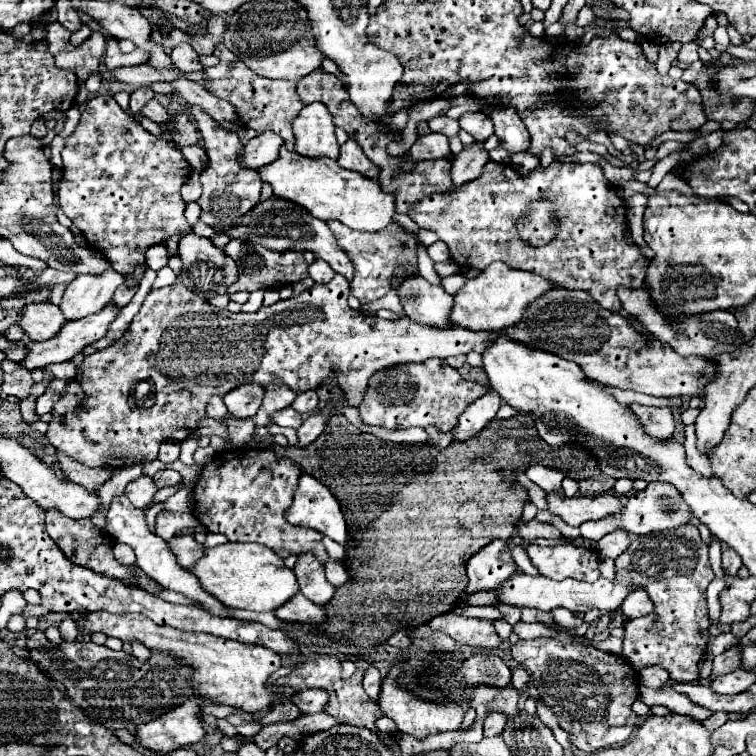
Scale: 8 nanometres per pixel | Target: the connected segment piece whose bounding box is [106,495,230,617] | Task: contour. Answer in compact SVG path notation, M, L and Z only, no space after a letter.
M124 495L116 497L112 501L112 507L108 511L108 533L116 537L116 541L120 543L126 543L134 549L136 553L136 565L148 575L152 577L158 585L162 585L164 589L170 589L170 591L176 591L188 599L192 599L194 603L200 603L208 613L212 615L218 615L218 617L228 617L228 607L224 603L220 603L216 597L212 597L204 587L202 583L198 581L196 575L192 575L188 569L180 567L180 563L176 561L176 555L172 553L170 545L158 537L156 533L152 533L148 529L148 523L146 523L146 511L144 509L138 509L138 507L132 507L132 503L128 503L128 499Z

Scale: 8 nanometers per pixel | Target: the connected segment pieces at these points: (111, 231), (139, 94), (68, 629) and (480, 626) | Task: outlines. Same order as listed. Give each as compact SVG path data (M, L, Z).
M92 97L92 99L88 99L88 101L84 103L84 107L82 107L82 119L80 119L76 131L66 139L66 145L64 145L64 149L62 149L62 161L64 161L64 163L62 163L64 177L62 177L62 181L60 181L60 207L62 207L62 211L72 219L72 223L82 231L82 235L86 237L86 241L88 241L92 247L96 247L98 251L102 251L104 257L112 263L112 267L116 267L116 271L120 271L120 273L124 273L124 275L132 273L134 265L144 265L144 263L146 263L146 261L144 261L144 253L146 253L146 249L148 249L152 243L162 243L162 241L166 241L170 235L178 233L180 229L190 229L188 221L184 219L184 207L186 207L186 203L184 203L182 197L180 197L180 187L186 183L186 179L188 179L188 175L190 175L190 165L188 165L188 161L186 161L186 159L182 157L182 153L180 153L178 149L174 149L168 141L150 135L150 133L134 119L134 115L130 115L128 111L124 111L112 97Z
M140 87L136 89L132 95L130 95L130 113L134 115L140 115L142 113L142 107L154 99L154 91L150 87Z
M70 617L62 619L62 623L60 623L58 629L60 629L60 635L62 635L64 641L72 641L72 639L76 639L76 631L78 631L78 627L76 627L76 623L74 623Z
M444 613L444 615L428 621L428 625L430 625L430 629L450 635L458 643L472 645L476 649L498 647L498 643L500 643L494 625L488 619L466 619L466 617L458 617L452 613Z

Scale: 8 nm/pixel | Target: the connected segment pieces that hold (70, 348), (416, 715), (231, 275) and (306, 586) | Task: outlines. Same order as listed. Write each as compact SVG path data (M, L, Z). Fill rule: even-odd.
M110 303L102 311L92 313L86 319L68 321L56 337L44 343L32 343L30 353L26 355L22 365L26 369L42 369L44 365L50 365L50 363L70 361L80 349L104 337L112 321L118 317L118 313L120 313L120 307Z
M394 665L386 677L386 681L382 683L382 693L380 693L380 699L378 699L378 705L380 709L384 711L386 717L390 717L398 731L400 733L406 733L406 735L412 735L420 741L424 741L426 737L430 735L436 735L436 733L442 733L442 731L452 731L452 729L460 729L462 727L462 717L464 717L464 711L458 707L458 705L434 705L434 703L424 703L422 699L406 693L402 687L398 687L396 683L396 677L400 675L402 667L400 665Z
M188 233L180 239L178 245L178 255L182 259L182 273L180 279L182 283L196 295L200 295L202 299L214 295L214 291L226 291L228 285L232 285L238 277L238 265L234 263L234 259L230 259L222 249L218 249L212 239L208 237L200 237L196 233Z
M302 553L298 557L294 573L300 583L300 593L306 599L316 605L326 605L332 599L334 587L324 577L324 565L312 553Z

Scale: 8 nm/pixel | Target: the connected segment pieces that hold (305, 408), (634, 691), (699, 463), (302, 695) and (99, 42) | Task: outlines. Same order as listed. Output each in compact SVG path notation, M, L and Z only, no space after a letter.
M304 391L304 393L300 393L300 395L294 399L292 407L294 407L296 411L300 411L302 415L310 415L310 413L316 411L316 407L318 407L318 395L316 395L316 391Z
M532 639L532 641L518 641L512 645L512 657L526 667L532 677L532 685L538 691L538 699L548 705L562 729L574 735L572 743L586 751L594 753L598 749L606 749L610 745L620 745L630 739L632 729L638 725L638 715L632 711L632 703L638 699L638 675L630 663L622 657L600 651L592 645L582 643L556 643L554 639Z
M686 425L686 441L684 441L684 449L686 449L686 463L696 469L696 473L700 473L702 477L712 477L712 469L710 469L710 461L706 455L700 455L700 451L696 449L696 435L694 435L694 425Z
M308 689L291 696L292 702L304 714L322 712L327 699L328 693L323 689Z
M94 31L88 41L74 47L76 51L68 51L64 55L56 55L56 65L62 69L72 69L84 81L90 73L94 73L102 61L106 51L106 37L100 31Z

